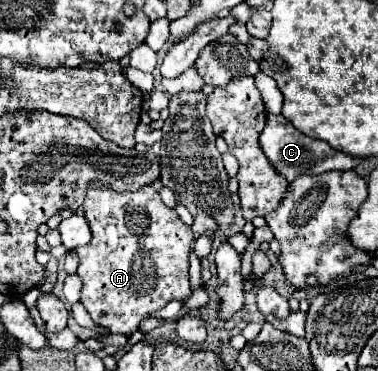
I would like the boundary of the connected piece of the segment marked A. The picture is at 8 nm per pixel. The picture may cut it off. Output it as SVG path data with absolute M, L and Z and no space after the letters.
M147 184L139 192L115 192L111 188L87 188L85 196L85 218L91 226L93 240L87 246L77 248L79 268L77 274L83 282L81 302L91 318L105 326L111 334L131 336L143 320L161 310L171 300L187 300L193 290L189 282L189 242L193 240L191 226L187 226L173 208L165 206L159 192Z

